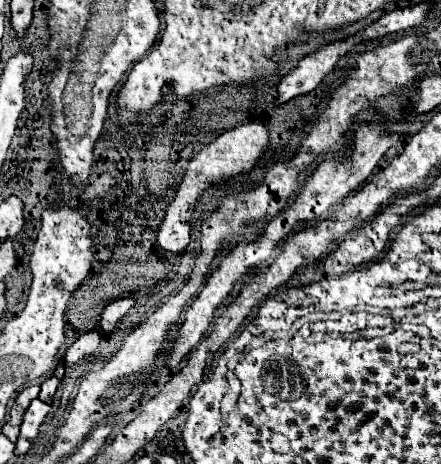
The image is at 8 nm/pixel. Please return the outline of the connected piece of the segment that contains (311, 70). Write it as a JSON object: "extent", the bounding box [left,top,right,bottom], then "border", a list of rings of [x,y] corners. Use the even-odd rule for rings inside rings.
{"extent":[276,39,350,105],"border":[[[350,39],[332,41],[330,45],[308,53],[298,61],[298,65],[280,79],[276,105],[282,105],[298,95],[306,95],[318,87],[328,71],[334,69],[336,61],[350,49]]]}

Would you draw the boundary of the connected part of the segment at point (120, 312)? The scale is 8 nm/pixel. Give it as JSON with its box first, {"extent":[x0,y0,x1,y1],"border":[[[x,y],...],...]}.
{"extent":[100,296,134,333],"border":[[[128,296],[126,298],[122,297],[111,303],[109,303],[102,315],[100,320],[100,328],[104,333],[111,333],[118,321],[128,313],[128,309],[134,305],[134,299]]]}

